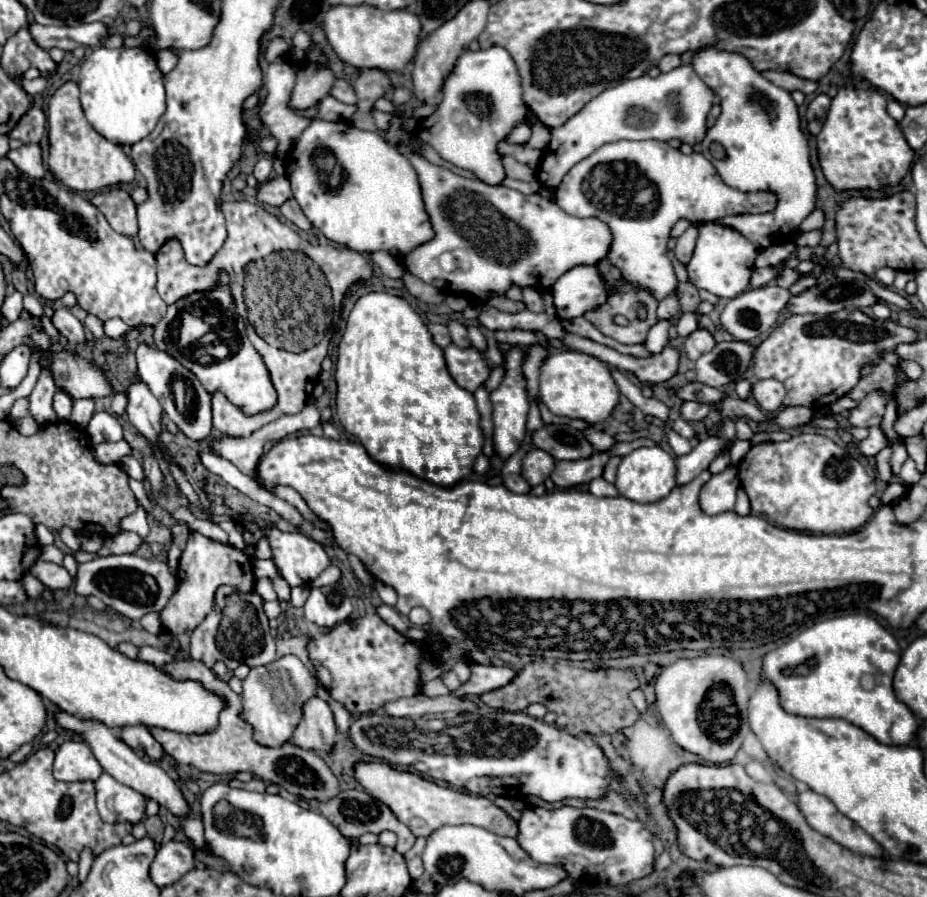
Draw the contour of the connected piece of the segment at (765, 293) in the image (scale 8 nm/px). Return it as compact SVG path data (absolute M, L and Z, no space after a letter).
M776 285L748 289L748 291L740 293L738 297L734 297L732 301L728 301L728 305L724 307L724 311L720 315L720 323L738 341L752 341L756 337L766 337L772 331L772 327L776 325L778 315L788 305L788 301L790 301L788 291L780 289Z

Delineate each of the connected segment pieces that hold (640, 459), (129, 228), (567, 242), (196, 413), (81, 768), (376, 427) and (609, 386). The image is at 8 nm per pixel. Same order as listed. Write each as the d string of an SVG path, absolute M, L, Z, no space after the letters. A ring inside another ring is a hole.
M658 445L638 447L630 455L622 457L614 485L616 485L618 493L630 501L656 503L656 501L664 499L676 487L676 461L668 451L664 451Z
M112 189L106 193L94 195L92 205L96 205L104 213L104 217L108 217L108 223L118 233L128 235L128 237L134 237L138 233L136 205L132 203L132 199L126 191Z
M400 143L398 151L418 173L422 199L434 229L434 237L404 255L402 265L414 277L434 285L442 293L486 301L486 291L502 295L514 283L548 291L572 267L596 265L610 253L612 231L598 217L580 219L564 213L554 201L542 195L522 195L502 185L490 187L482 181L460 177L450 169L428 163L408 143ZM454 249L466 251L464 269L440 269L440 255Z
M138 343L136 347L136 363L138 363L138 377L150 387L154 397L160 401L164 413L178 425L178 429L194 439L208 439L212 427L212 413L210 413L210 393L200 385L196 375L188 371L178 359L170 353L158 349L156 345Z
M66 741L56 751L54 777L58 781L96 781L102 767L84 741Z
M368 293L356 301L338 345L336 383L338 419L376 463L392 471L408 471L440 487L454 487L474 473L474 461L484 447L474 395L452 381L442 349L434 345L424 321L404 299L388 293Z
M562 349L552 353L542 365L540 397L542 397L542 403L552 413L564 415L570 419L582 419L590 425L596 425L614 413L620 401L620 391L606 363L584 353Z

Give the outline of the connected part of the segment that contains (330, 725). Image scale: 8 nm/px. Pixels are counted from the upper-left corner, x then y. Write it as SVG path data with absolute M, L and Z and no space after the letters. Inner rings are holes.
M320 697L308 699L304 703L302 721L296 727L290 743L302 749L312 749L316 753L332 753L336 739L338 739L338 729L334 725L330 705Z

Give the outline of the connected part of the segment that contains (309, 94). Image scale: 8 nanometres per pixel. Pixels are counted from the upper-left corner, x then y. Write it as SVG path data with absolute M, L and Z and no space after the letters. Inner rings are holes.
M316 67L300 69L296 87L290 95L290 109L304 111L316 107L318 101L330 93L334 81L336 77L330 69L316 69Z

